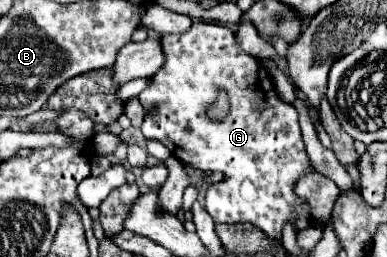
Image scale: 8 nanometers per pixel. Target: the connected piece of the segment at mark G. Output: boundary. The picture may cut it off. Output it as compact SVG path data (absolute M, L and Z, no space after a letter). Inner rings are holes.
M195 20L185 34L165 34L163 52L167 58L165 66L141 92L141 104L145 108L157 106L159 112L151 118L145 116L141 130L147 140L159 140L181 162L197 170L219 170L225 174L225 179L211 186L205 194L205 210L211 218L217 222L251 222L273 240L281 240L285 224L295 226L295 232L309 228L313 224L309 206L295 194L293 186L313 166L301 138L297 110L279 98L273 78L269 78L261 60L241 50L229 26L201 20ZM219 90L225 90L229 96L229 112L225 118L213 120L207 116L207 110L217 102Z

